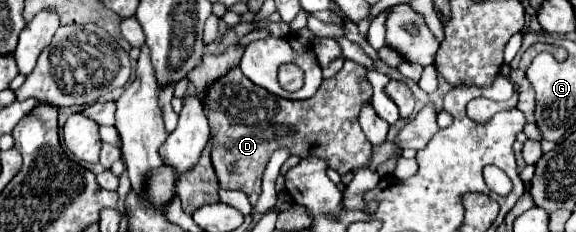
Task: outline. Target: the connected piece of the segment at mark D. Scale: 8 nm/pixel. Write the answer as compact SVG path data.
M347 59L343 69L333 79L325 79L321 83L319 91L311 99L305 99L305 101L289 101L289 99L271 95L269 91L251 83L241 73L239 67L229 69L223 77L213 81L207 87L205 95L201 97L201 105L203 105L203 111L211 125L211 137L213 137L211 161L213 161L219 185L223 189L243 191L247 195L247 199L251 201L251 205L255 205L255 201L261 195L261 177L263 177L265 165L267 165L271 153L275 149L279 149L281 145L287 145L291 149L291 153L297 157L323 155L329 161L329 167L339 171L341 175L345 175L347 171L353 171L357 167L363 167L369 161L371 149L373 149L359 127L359 111L373 97L373 91L365 79L365 73L367 73L367 69L363 65L357 65L355 61Z

